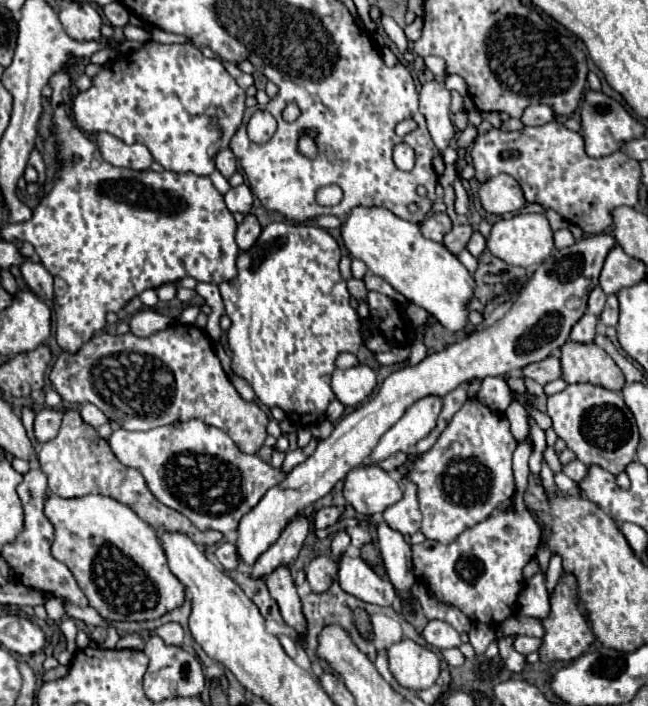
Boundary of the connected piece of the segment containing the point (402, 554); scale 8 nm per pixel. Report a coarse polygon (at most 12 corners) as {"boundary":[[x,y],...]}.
{"boundary":[[385,520],[377,540],[387,576],[405,598],[415,582],[411,546]]}

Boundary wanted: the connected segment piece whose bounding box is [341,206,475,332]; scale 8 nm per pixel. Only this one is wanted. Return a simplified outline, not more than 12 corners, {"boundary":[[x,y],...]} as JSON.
{"boundary":[[385,208],[341,226],[353,258],[447,330],[475,280],[443,244]]}

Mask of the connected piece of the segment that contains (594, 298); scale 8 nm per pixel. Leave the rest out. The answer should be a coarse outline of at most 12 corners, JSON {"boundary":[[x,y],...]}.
{"boundary":[[601,286],[589,294],[587,312],[599,316],[605,308]]}

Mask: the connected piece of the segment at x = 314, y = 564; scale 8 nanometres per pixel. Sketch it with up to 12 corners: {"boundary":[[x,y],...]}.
{"boundary":[[317,556],[305,568],[313,592],[337,580],[339,558]]}

